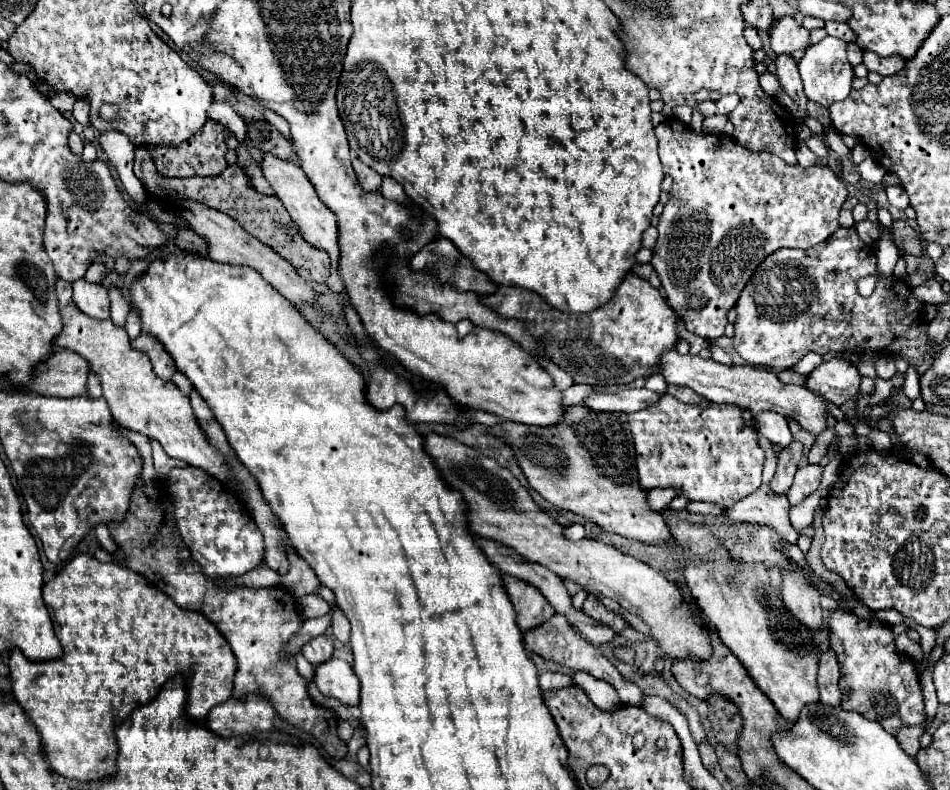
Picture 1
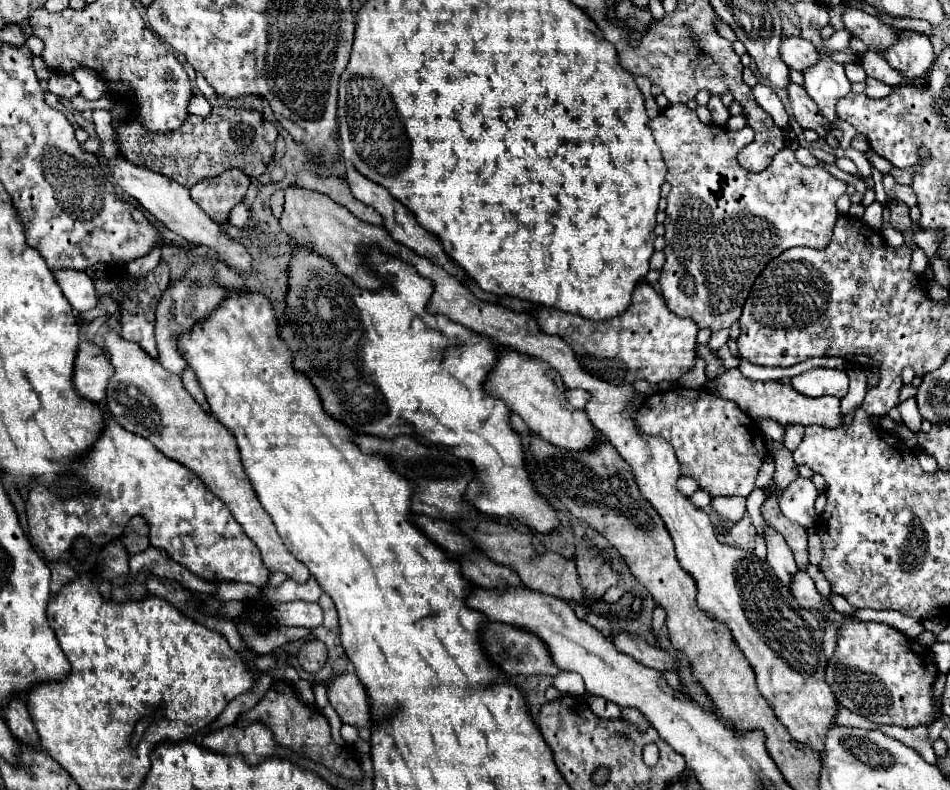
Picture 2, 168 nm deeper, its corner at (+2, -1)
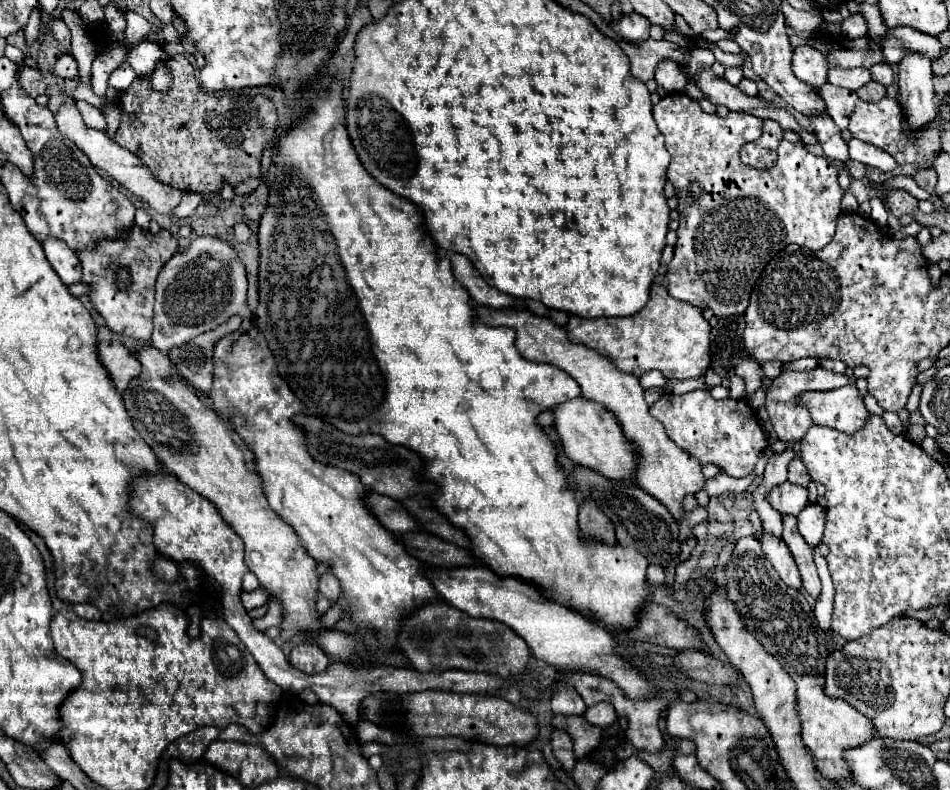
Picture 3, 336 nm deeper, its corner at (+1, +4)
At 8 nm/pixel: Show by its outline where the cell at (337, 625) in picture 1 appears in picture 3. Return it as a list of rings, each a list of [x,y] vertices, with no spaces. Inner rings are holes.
[[[324,574],[320,578],[320,592],[332,602],[336,604],[336,600],[340,598],[340,584],[336,582],[336,578],[332,574]]]

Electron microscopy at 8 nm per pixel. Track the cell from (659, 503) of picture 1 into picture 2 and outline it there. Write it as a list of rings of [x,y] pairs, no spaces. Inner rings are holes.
[[[681,477],[681,479],[677,481],[677,487],[679,487],[679,491],[681,491],[683,495],[693,495],[693,493],[699,489],[699,483],[695,483],[693,477]]]

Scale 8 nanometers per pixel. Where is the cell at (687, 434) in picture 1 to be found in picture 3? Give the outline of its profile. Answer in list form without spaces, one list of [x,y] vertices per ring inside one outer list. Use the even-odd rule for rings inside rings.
[[[694,390],[682,396],[666,392],[654,406],[650,406],[650,414],[664,424],[670,440],[674,440],[684,452],[698,458],[700,464],[720,466],[720,470],[732,478],[750,476],[760,450],[768,444],[760,420],[748,404],[744,414],[744,400],[714,400],[706,390]]]

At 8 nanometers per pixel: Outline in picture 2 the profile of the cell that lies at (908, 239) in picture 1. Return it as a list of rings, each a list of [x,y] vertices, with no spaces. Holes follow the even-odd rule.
[[[895,199],[895,201],[891,203],[889,211],[891,211],[891,225],[893,225],[895,229],[905,231],[905,229],[911,229],[911,227],[913,227],[913,221],[911,221],[911,217],[909,217],[909,207],[907,207],[903,201]]]

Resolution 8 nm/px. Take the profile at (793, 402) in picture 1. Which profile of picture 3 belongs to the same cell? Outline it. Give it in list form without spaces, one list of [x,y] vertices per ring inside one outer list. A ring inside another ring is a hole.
[[[852,384],[828,392],[800,394],[796,396],[796,404],[808,408],[814,424],[830,426],[846,434],[860,430],[868,416],[868,410]]]

